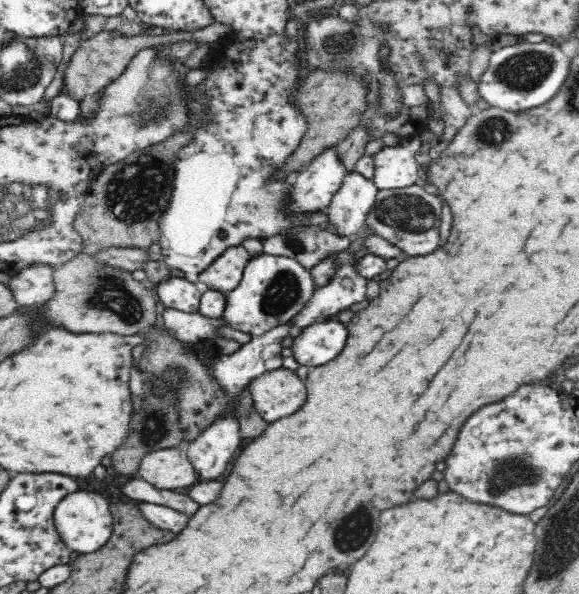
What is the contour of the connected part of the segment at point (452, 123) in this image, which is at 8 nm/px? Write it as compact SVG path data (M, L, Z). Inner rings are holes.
M451 86L440 87L440 105L442 107L442 121L445 128L441 140L452 142L456 132L468 122L469 106L464 103L457 89Z

